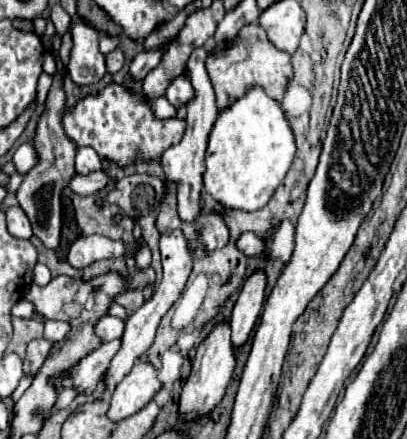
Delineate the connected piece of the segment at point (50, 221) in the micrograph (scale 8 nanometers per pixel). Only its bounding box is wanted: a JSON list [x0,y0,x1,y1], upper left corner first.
[16,70,76,248]

